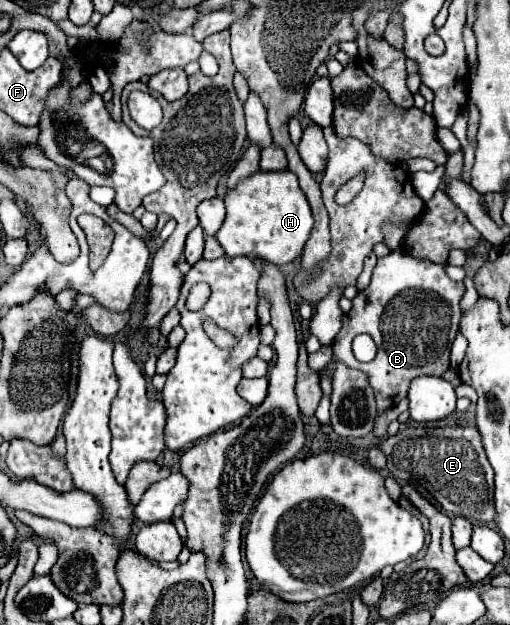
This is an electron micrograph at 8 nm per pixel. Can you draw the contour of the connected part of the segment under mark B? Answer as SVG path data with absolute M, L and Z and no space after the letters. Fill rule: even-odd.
M389 252L387 256L381 256L377 260L369 286L351 300L353 308L349 310L349 314L343 316L343 328L333 342L333 362L329 364L327 370L333 370L335 362L343 362L349 368L357 368L365 372L371 388L375 390L377 410L383 412L387 408L397 406L395 402L401 402L407 396L409 384L415 376L419 374L441 376L449 368L449 352L451 352L451 344L455 340L455 334L459 330L459 320L461 320L459 300L463 292L465 292L463 282L453 282L447 276L443 264L433 264L427 258L415 258L403 252ZM361 332L367 332L377 344L377 356L367 364L359 362L351 352L351 342Z

